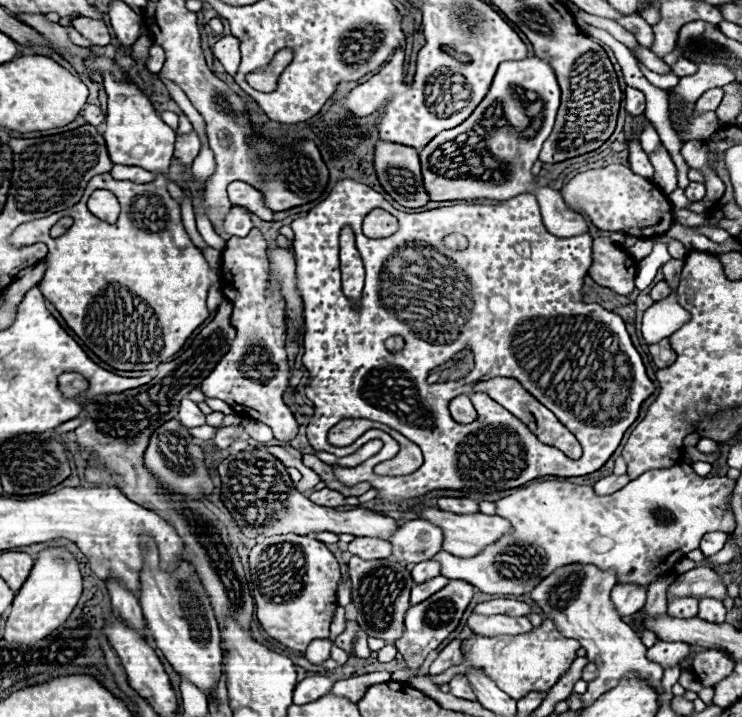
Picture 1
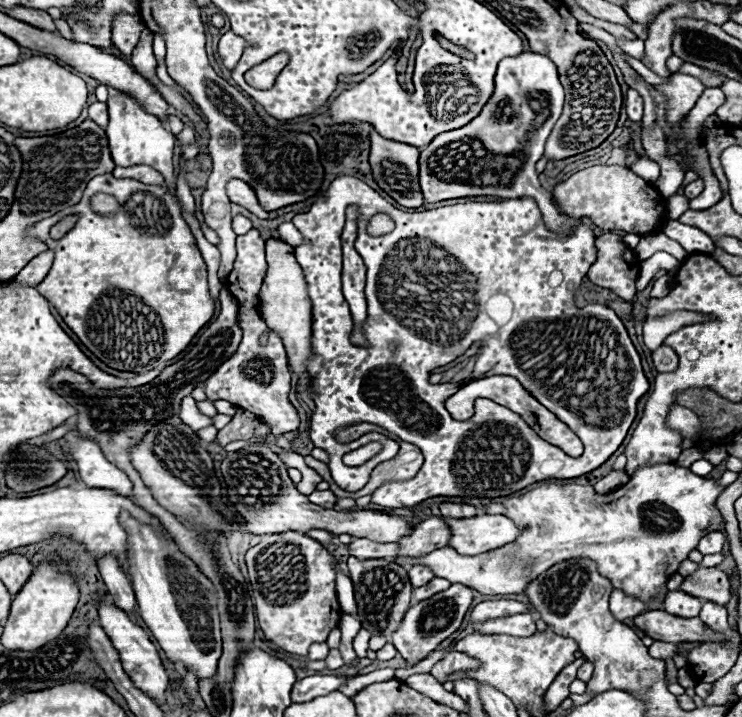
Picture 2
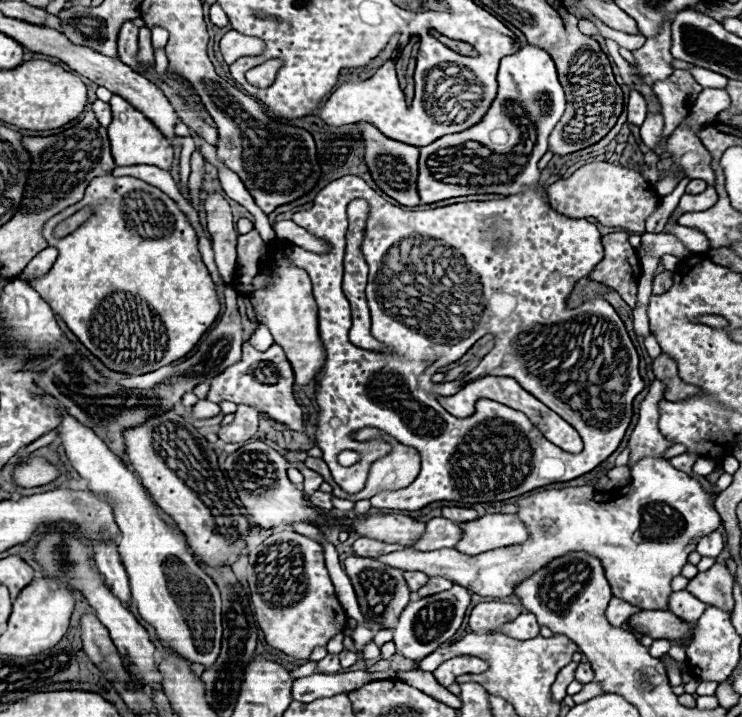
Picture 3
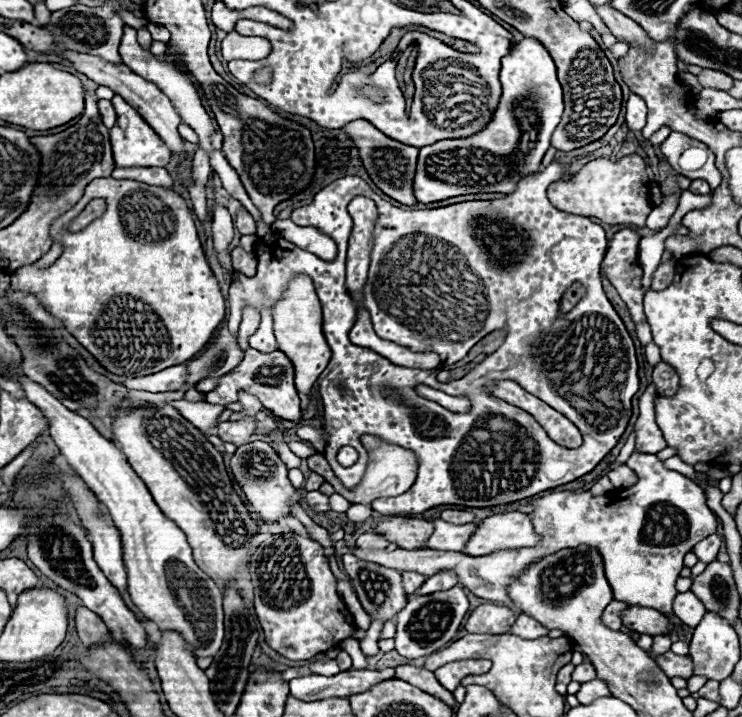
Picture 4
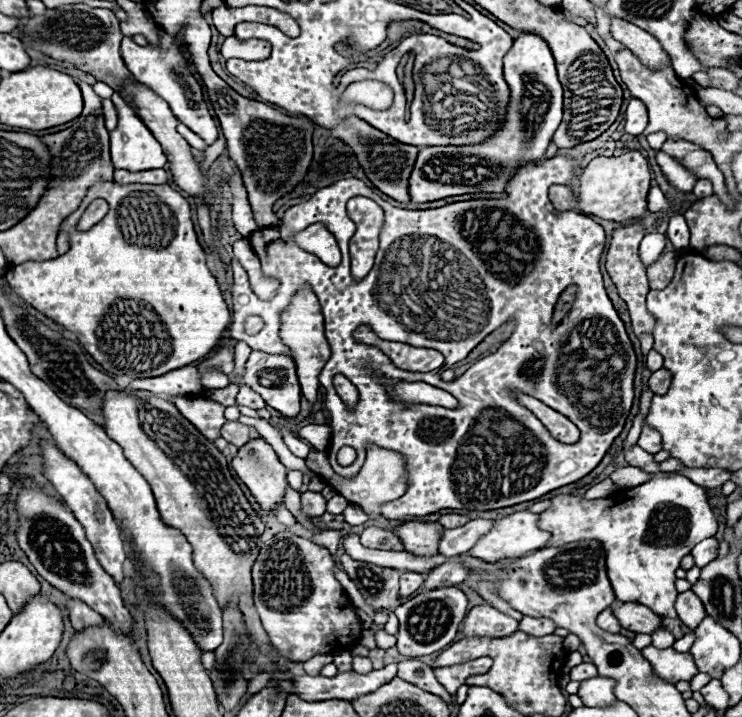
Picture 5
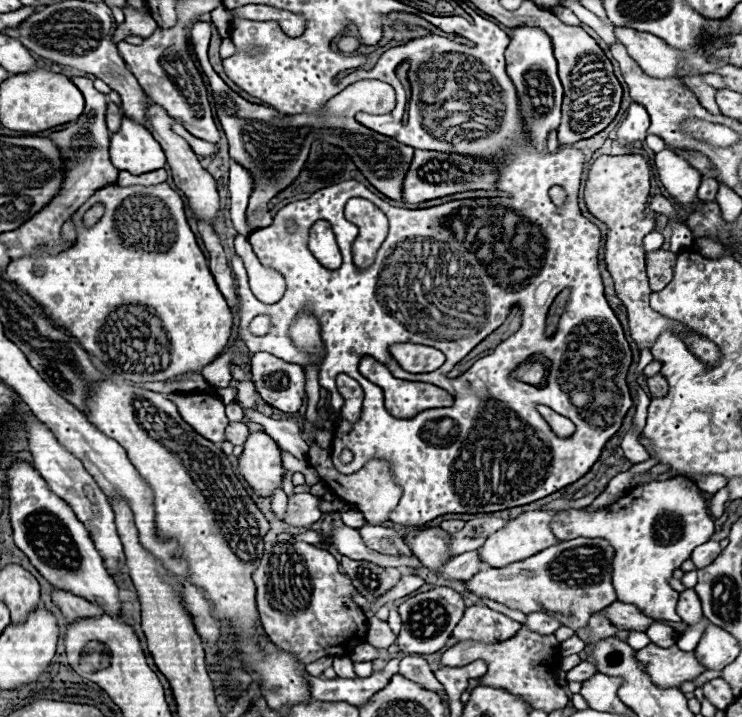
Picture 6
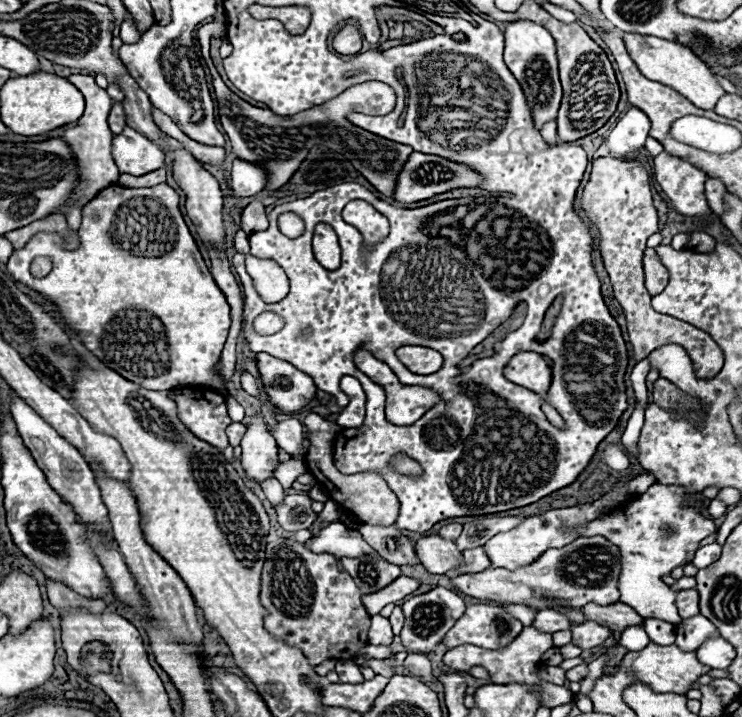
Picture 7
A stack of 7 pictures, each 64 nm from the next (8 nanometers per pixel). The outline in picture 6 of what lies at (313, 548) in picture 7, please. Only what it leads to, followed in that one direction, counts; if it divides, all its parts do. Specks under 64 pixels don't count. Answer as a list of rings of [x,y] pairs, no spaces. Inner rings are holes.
[[[340,524],[338,528],[330,530],[326,534],[326,542],[330,544],[330,548],[338,550],[342,556],[348,556],[352,560],[370,560],[374,564],[380,566],[408,566],[408,568],[420,568],[422,564],[412,556],[412,558],[394,558],[394,556],[384,556],[372,548],[368,548],[362,538],[360,532],[356,528],[348,528],[344,524]]]

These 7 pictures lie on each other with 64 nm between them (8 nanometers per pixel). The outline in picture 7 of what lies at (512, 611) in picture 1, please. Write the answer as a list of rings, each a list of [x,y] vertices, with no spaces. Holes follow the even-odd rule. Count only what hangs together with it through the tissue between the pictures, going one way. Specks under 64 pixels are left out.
[[[472,604],[464,616],[450,628],[442,644],[452,650],[462,644],[474,644],[488,650],[506,648],[522,632],[522,622],[508,614],[502,606]]]

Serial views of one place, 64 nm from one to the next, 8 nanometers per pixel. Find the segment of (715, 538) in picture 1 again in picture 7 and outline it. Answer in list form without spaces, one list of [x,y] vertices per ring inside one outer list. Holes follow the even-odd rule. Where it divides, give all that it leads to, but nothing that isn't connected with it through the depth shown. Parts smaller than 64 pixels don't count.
[[[712,542],[708,546],[698,548],[696,554],[694,554],[694,558],[692,558],[692,564],[696,568],[706,568],[708,564],[714,564],[714,560],[718,560],[718,556],[720,556],[720,548],[722,546],[718,542]]]

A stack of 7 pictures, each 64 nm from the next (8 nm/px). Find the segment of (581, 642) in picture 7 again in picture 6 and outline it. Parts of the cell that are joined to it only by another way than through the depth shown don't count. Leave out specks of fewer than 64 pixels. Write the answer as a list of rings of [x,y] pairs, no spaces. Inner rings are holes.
[[[592,616],[586,628],[576,630],[576,636],[584,642],[584,644],[594,644],[594,640],[606,638],[606,636],[614,636],[618,630],[604,618],[604,616]]]

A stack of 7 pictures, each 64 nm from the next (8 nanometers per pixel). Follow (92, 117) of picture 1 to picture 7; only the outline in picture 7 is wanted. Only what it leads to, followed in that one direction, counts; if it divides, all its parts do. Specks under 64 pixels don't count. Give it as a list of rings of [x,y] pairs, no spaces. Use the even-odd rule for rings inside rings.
[[[114,104],[114,106],[112,106],[108,124],[110,124],[110,130],[112,130],[114,134],[122,134],[122,130],[126,128],[126,114],[124,114],[124,110],[122,110],[122,104]]]

